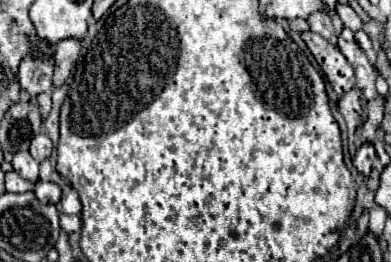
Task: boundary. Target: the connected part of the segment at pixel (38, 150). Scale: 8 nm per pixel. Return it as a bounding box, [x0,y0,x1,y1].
[31,132,53,162]

